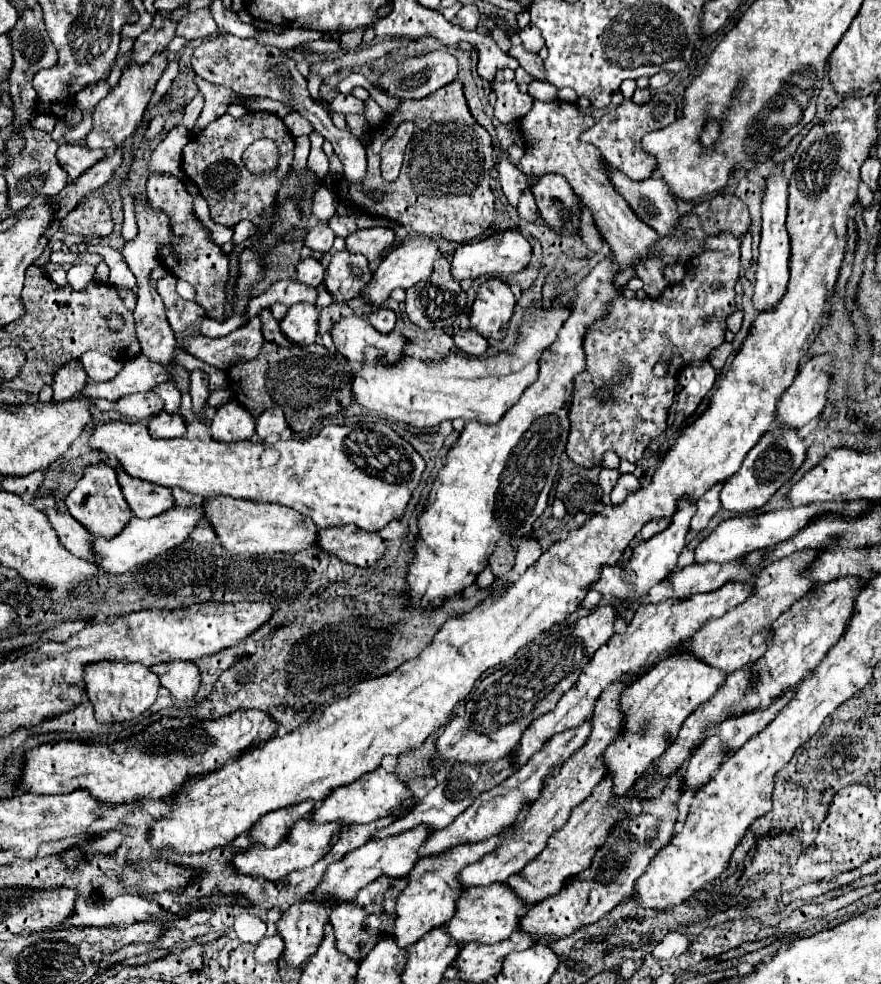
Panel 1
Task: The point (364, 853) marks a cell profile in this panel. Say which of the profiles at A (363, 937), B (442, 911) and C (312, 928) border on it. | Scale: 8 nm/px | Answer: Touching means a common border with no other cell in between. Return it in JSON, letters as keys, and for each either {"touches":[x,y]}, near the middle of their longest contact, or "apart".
{"A":{"touches":[370,883]},"B":{"touches":[413,867]},"C":{"touches":[322,900]}}

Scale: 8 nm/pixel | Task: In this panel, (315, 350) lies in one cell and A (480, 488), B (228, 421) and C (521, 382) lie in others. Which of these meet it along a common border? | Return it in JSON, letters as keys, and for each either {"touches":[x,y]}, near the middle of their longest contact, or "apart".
{"A":"apart","B":{"touches":[244,407]},"C":{"touches":[351,385]}}

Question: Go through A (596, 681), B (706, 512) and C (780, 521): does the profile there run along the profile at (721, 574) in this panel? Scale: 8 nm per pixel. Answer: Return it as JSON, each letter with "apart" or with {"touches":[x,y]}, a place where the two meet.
{"A":{"touches":[714,589]},"B":"apart","C":{"touches":[716,562]}}

